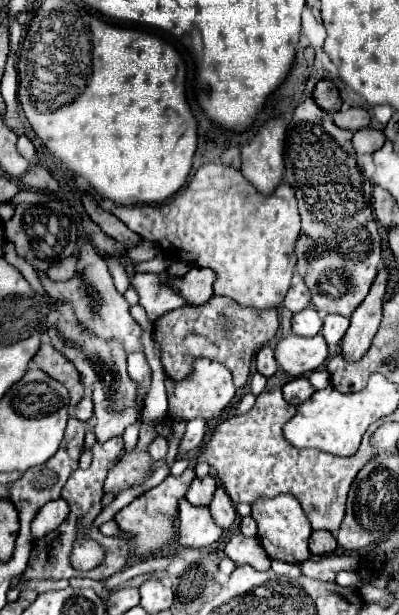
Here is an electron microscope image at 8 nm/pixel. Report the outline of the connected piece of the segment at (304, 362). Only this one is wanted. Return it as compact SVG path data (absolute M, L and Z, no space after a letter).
M322 334L312 338L288 336L276 346L276 362L290 376L306 376L320 368L328 358L326 340Z

